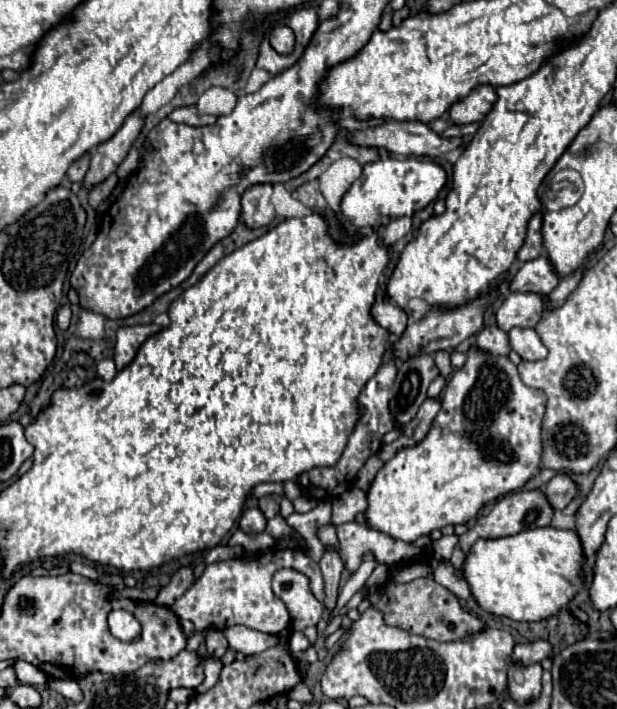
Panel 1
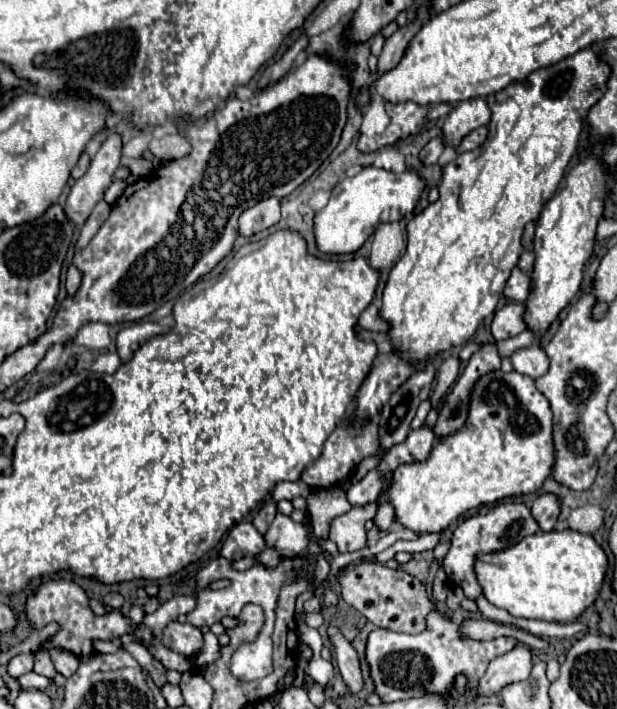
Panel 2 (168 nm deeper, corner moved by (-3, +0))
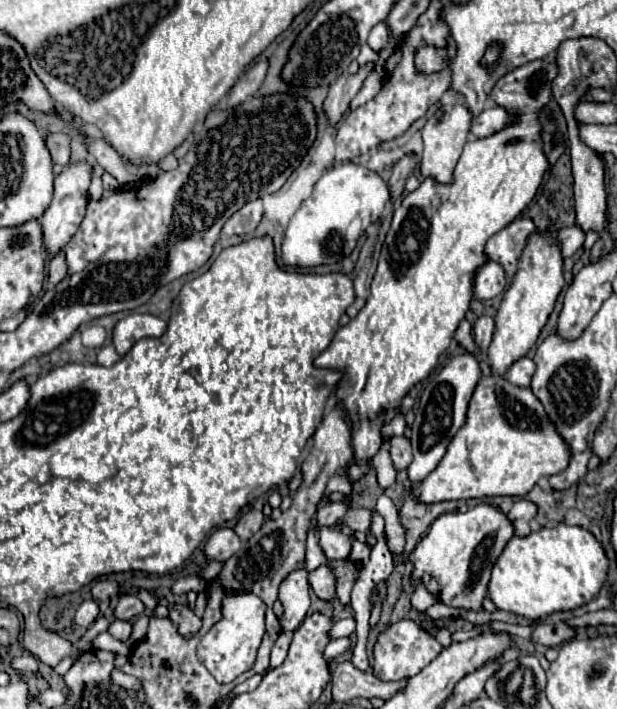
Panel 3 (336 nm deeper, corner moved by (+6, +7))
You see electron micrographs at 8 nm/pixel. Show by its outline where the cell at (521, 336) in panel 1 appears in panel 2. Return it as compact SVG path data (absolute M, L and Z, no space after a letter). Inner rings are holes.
M539 345L519 349L511 357L511 363L513 363L513 371L517 371L521 375L527 375L527 377L533 377L533 379L545 375L547 369L549 369L549 359Z

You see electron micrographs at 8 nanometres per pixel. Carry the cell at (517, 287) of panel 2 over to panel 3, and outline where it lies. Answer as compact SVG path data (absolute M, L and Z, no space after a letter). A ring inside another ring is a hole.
M486 262L476 272L476 298L490 300L502 294L506 288L506 272L498 262Z

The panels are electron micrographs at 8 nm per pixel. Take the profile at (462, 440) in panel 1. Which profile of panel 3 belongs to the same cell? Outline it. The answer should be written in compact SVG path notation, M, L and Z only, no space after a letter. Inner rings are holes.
M498 374L482 376L470 406L466 424L456 432L440 464L418 482L420 504L444 500L520 496L524 498L542 476L562 472L570 462L568 446L556 434L544 406L530 388L520 388Z

